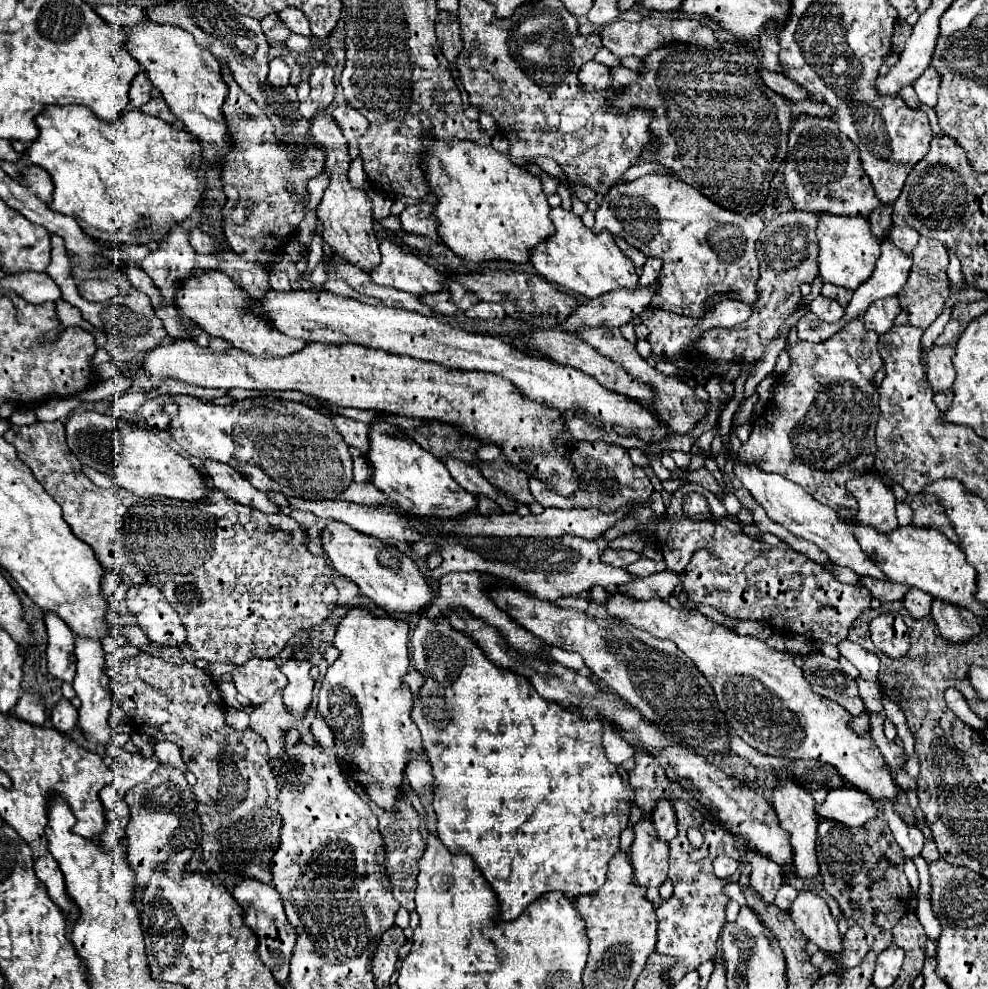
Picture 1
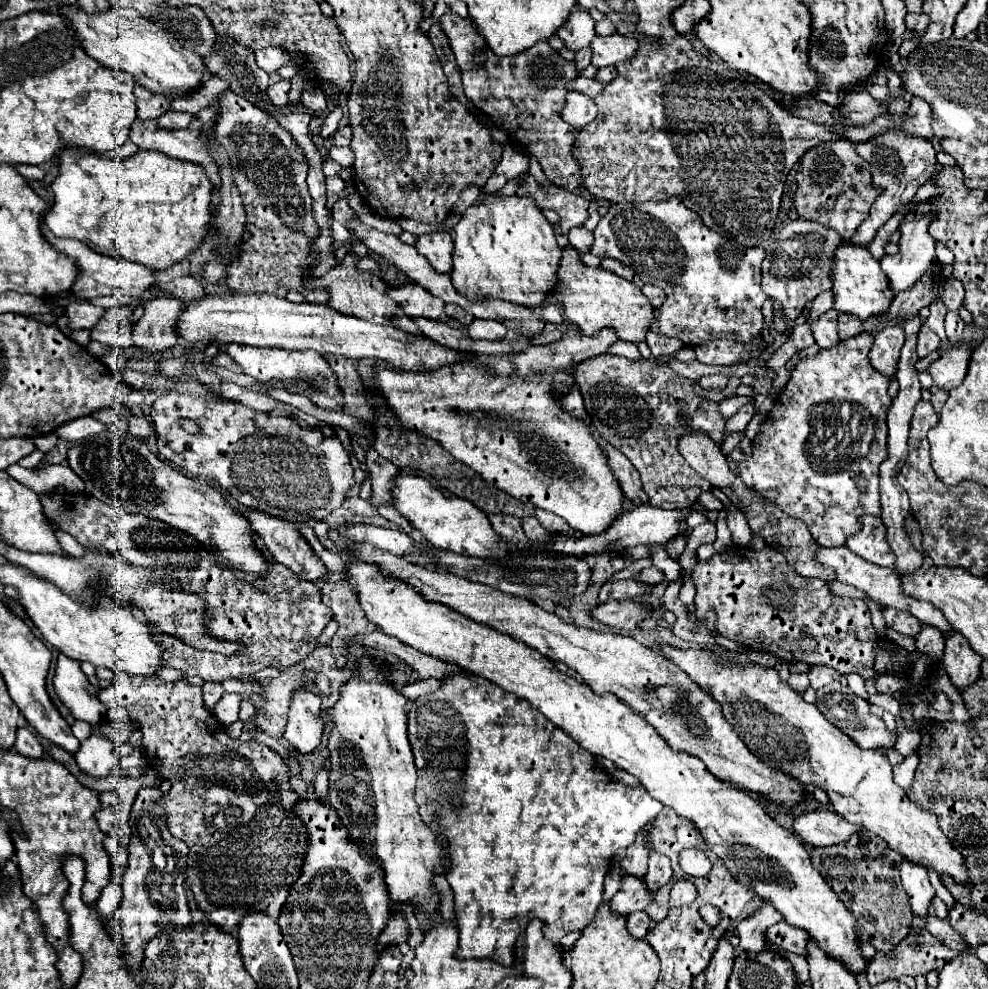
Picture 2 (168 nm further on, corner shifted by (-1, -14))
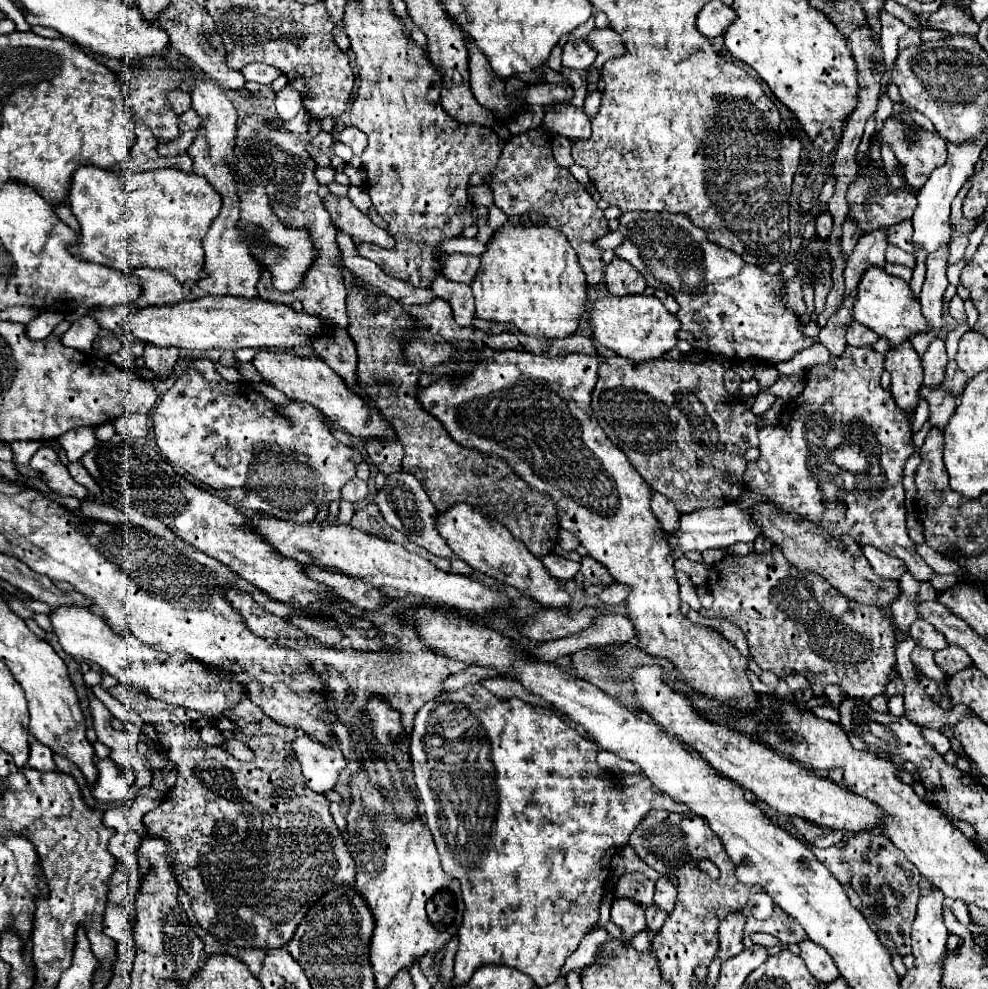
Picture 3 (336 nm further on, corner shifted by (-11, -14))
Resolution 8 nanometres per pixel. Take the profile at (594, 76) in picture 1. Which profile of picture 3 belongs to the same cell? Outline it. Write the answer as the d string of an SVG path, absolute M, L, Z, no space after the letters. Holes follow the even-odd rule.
M560 104L558 108L548 110L544 114L544 126L570 140L586 140L592 134L592 118L584 112L584 108L572 104Z

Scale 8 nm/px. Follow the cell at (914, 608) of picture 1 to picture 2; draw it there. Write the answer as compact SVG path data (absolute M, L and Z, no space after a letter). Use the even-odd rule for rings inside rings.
M924 626L922 632L918 634L916 638L916 648L920 652L924 652L930 660L942 660L942 654L944 654L944 638L938 630L930 628L930 626Z

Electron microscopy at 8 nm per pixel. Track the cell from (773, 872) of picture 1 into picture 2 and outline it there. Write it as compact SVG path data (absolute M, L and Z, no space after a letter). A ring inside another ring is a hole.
M762 902L762 906L752 918L746 918L736 926L740 936L740 950L750 954L762 952L766 948L766 940L764 940L766 928L772 924L778 924L780 920L782 920L782 914L776 912L770 902Z

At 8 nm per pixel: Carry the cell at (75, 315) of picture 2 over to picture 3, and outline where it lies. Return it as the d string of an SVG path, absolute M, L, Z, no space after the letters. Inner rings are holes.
M86 314L70 326L70 330L62 336L62 344L70 348L78 348L80 352L90 352L98 332L100 332L98 322Z

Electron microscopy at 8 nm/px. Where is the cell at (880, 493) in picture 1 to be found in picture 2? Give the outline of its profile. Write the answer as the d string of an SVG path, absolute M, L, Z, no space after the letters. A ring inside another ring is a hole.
M862 516L860 522L862 522L862 530L856 532L850 540L846 540L846 546L870 564L892 566L896 556L886 542L886 528L882 524L882 518Z

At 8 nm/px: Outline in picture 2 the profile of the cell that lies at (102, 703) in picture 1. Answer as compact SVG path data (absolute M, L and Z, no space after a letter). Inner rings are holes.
M94 726L92 736L80 744L80 750L74 754L74 758L82 774L94 778L106 778L112 776L114 768L120 764L120 756L110 740L100 738L96 734L96 728L98 726Z

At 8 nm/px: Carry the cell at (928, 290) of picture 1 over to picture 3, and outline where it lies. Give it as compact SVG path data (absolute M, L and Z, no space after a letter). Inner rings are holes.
M936 338L930 342L926 354L922 356L922 368L924 368L924 384L930 388L940 386L942 378L944 378L944 370L948 364L948 356L946 356L946 346L944 340Z

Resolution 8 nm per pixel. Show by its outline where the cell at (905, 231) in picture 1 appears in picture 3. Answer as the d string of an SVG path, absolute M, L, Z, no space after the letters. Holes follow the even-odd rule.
M888 246L886 260L892 262L892 264L902 264L902 266L910 266L910 268L914 268L914 264L916 264L914 256L908 254L908 252L904 252L904 250L900 250L898 246Z

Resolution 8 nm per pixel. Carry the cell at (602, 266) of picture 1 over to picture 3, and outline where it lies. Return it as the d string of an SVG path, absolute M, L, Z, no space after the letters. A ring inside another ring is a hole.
M624 294L624 296L600 296L590 312L592 338L614 350L618 356L630 358L634 362L644 362L652 358L660 358L664 352L676 346L676 332L680 328L680 320L670 314L664 304L654 296L646 294Z

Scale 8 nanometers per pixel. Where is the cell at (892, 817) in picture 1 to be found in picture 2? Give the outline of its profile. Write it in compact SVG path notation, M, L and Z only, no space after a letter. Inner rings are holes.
M904 860L900 866L900 872L902 872L902 886L908 894L908 904L914 912L914 920L910 924L910 934L918 936L926 928L928 906L930 906L930 900L936 896L936 890L932 888L932 884L928 880L926 868Z

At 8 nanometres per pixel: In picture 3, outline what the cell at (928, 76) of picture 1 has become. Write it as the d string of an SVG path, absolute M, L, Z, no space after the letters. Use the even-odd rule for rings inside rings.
M890 116L884 122L884 128L874 138L870 138L870 146L878 146L878 148L890 146L892 152L896 154L896 158L904 166L904 176L910 180L910 186L914 186L914 188L920 188L928 180L932 170L938 168L940 164L944 164L944 160L948 156L946 140L942 136L938 136L938 132L924 130L922 126L910 128L900 116Z

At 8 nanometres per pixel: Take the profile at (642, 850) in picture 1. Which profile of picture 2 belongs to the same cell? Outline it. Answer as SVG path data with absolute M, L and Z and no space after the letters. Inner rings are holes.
M624 876L620 890L610 900L610 910L618 916L628 916L632 912L644 910L654 894L646 888L646 882L636 876Z

